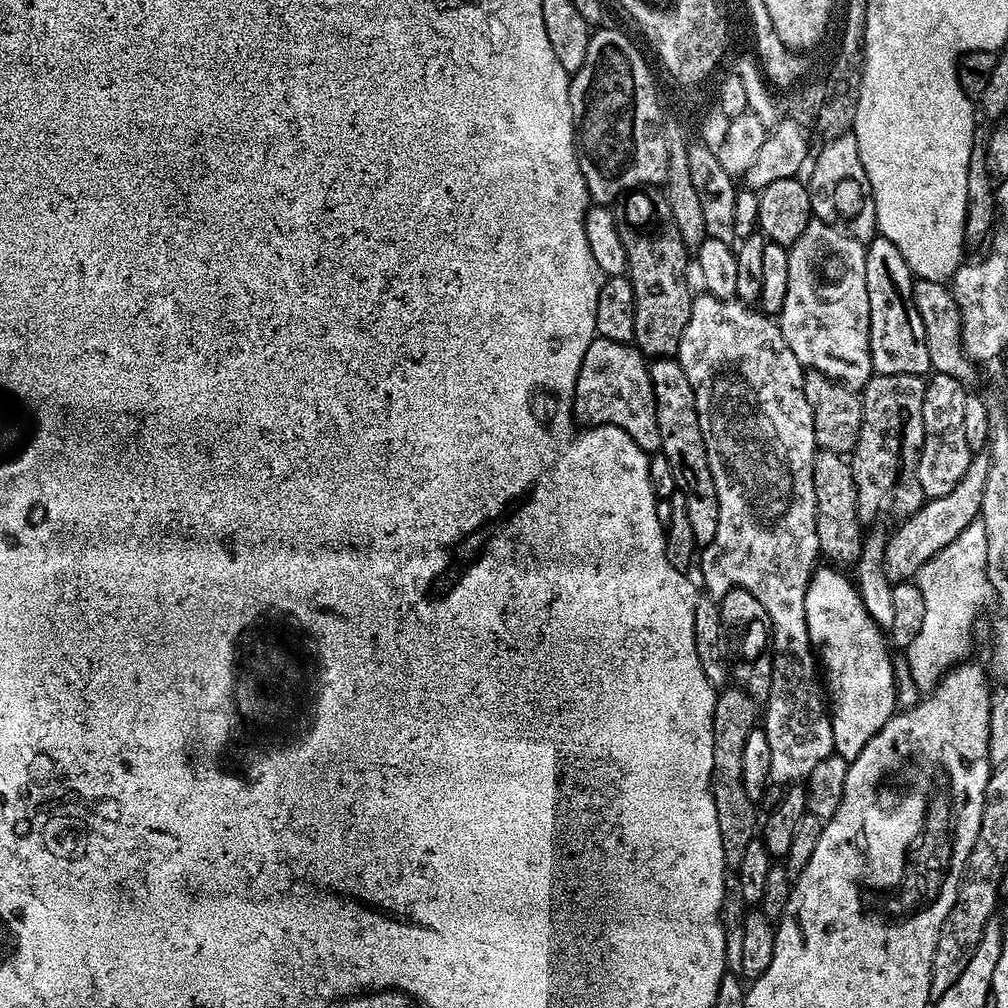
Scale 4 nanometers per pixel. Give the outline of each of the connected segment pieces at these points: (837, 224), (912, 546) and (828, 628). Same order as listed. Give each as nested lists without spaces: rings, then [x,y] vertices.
[[[847,134],[827,141],[816,156],[812,177],[806,180],[812,211],[824,223],[845,232],[859,244],[869,245],[877,239],[876,203],[872,197],[872,187],[868,184],[862,158],[858,154],[855,135]]]
[[[987,451],[975,453],[962,482],[955,486],[950,494],[942,498],[925,501],[923,507],[911,517],[907,517],[894,534],[887,539],[885,570],[889,579],[895,583],[913,581],[920,568],[930,559],[952,544],[968,526],[979,519],[982,497],[989,473],[989,456]]]
[[[820,566],[813,572],[806,590],[806,626],[815,655],[818,657],[819,667],[822,669],[823,679],[826,681],[827,691],[830,693],[835,755],[851,762],[858,758],[858,754],[862,754],[870,740],[897,715],[896,668],[892,665],[891,654],[888,653],[890,644],[885,633],[867,612],[857,585],[851,579],[848,581],[840,572],[843,571],[832,566]]]

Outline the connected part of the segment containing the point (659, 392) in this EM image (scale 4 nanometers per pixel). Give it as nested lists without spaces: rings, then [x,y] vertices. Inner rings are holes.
[[[656,358],[648,364],[652,389],[656,399],[658,430],[662,434],[660,452],[674,470],[674,482],[686,498],[686,511],[690,514],[690,527],[694,530],[697,545],[707,546],[718,534],[718,490],[710,474],[710,462],[706,458],[706,442],[702,438],[702,426],[698,422],[694,389],[679,359]]]

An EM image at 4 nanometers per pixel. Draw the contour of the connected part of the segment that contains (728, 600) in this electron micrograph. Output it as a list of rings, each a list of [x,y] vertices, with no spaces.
[[[731,588],[725,596],[719,597],[718,604],[724,631],[724,655],[731,679],[749,692],[753,700],[767,701],[772,689],[772,623],[766,606],[741,588]]]

